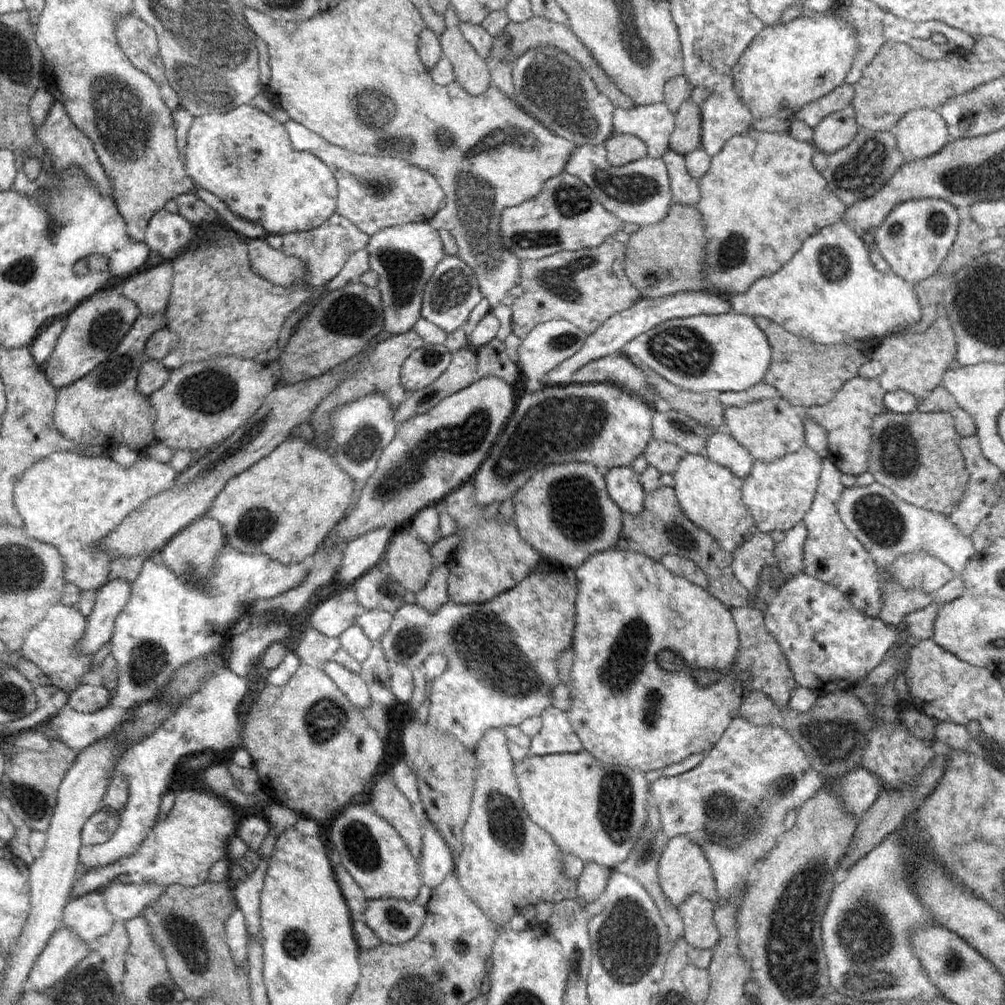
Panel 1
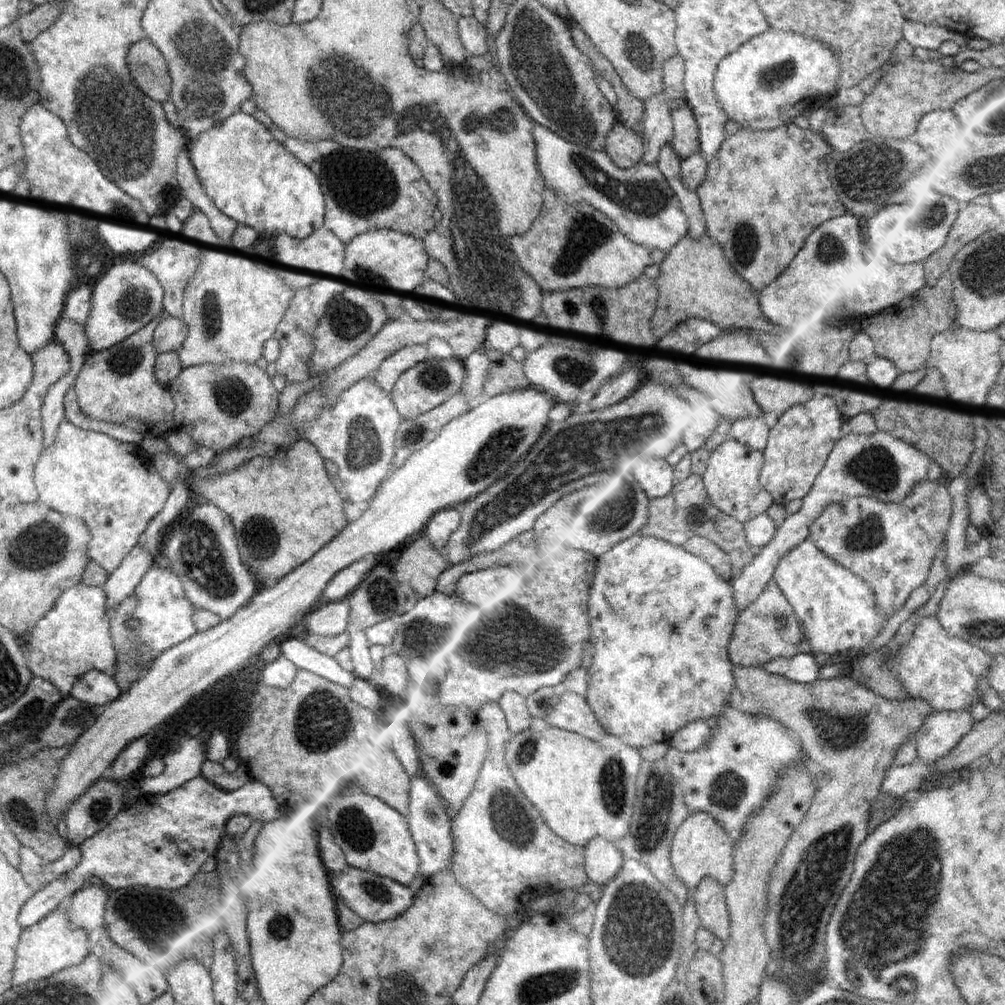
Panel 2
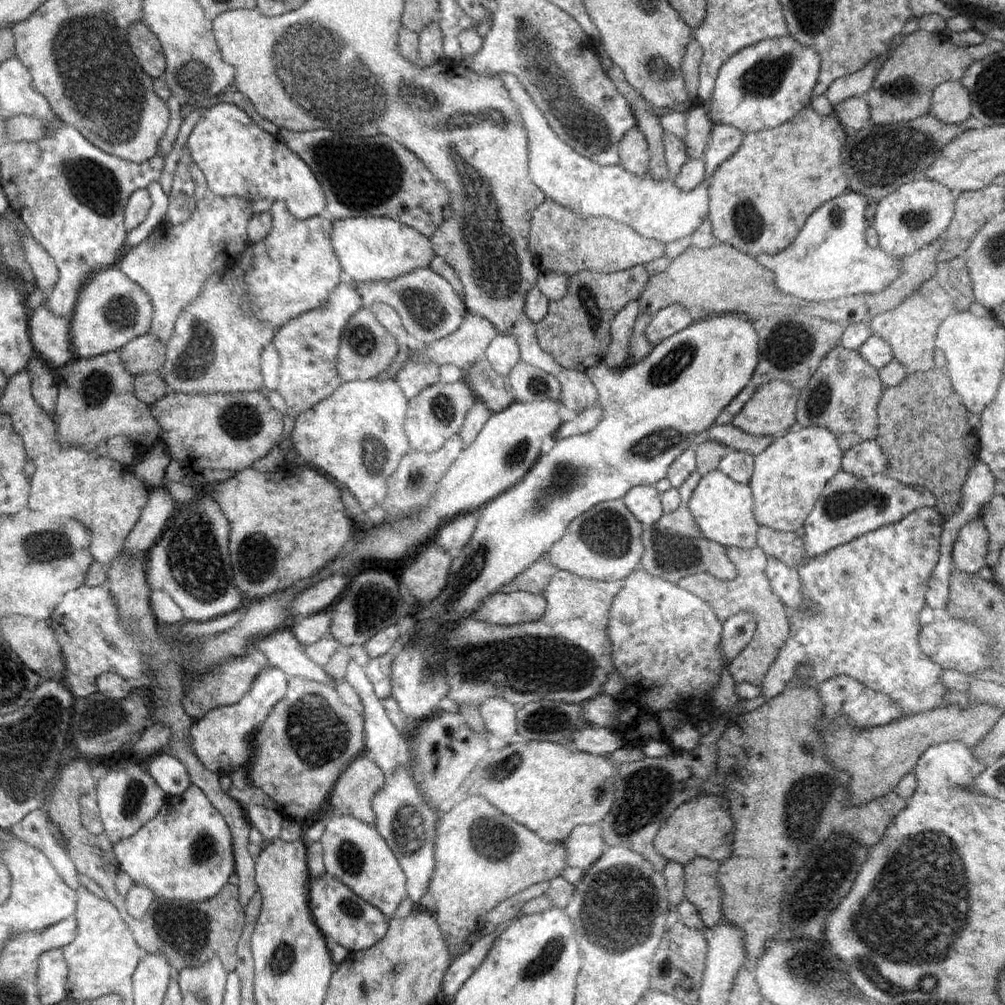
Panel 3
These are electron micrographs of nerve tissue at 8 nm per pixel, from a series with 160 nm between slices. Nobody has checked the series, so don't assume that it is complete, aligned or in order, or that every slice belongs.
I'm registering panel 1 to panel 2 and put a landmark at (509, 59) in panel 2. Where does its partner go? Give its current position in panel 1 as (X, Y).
(528, 75)

